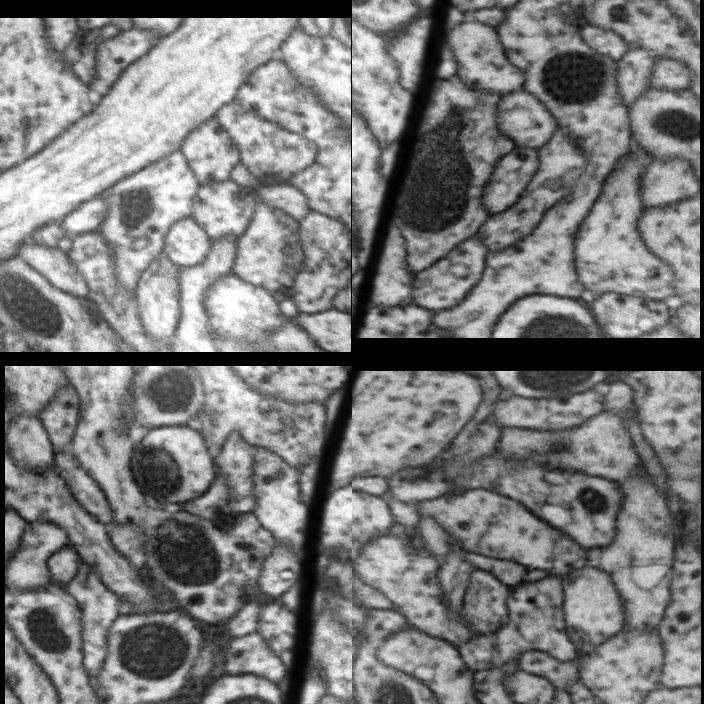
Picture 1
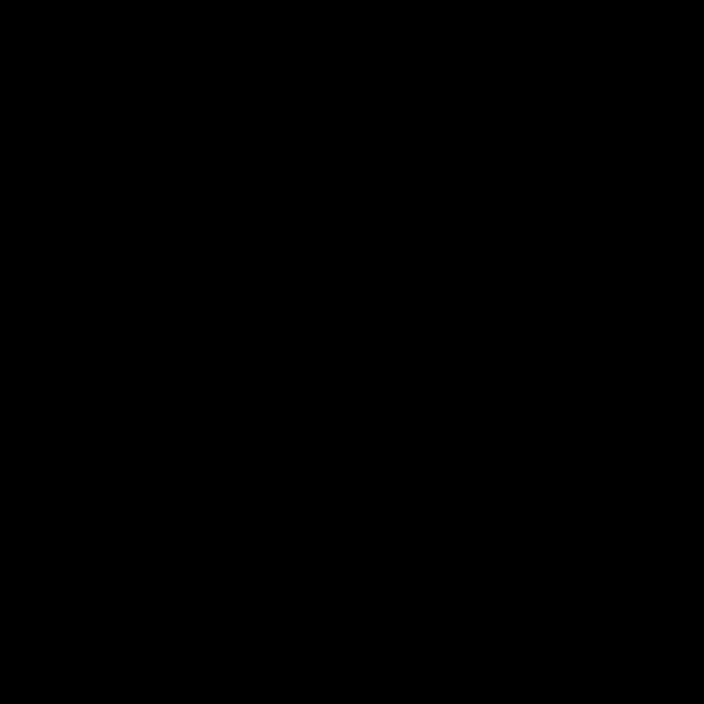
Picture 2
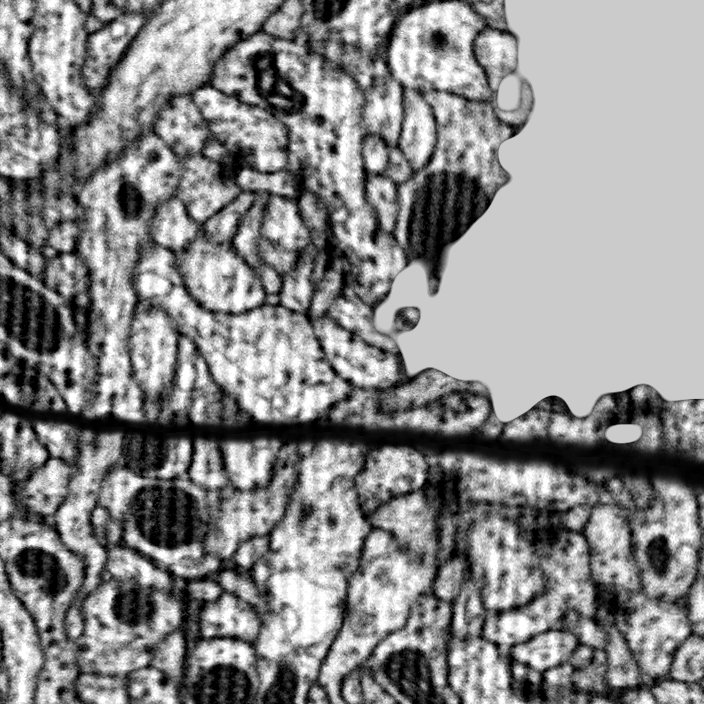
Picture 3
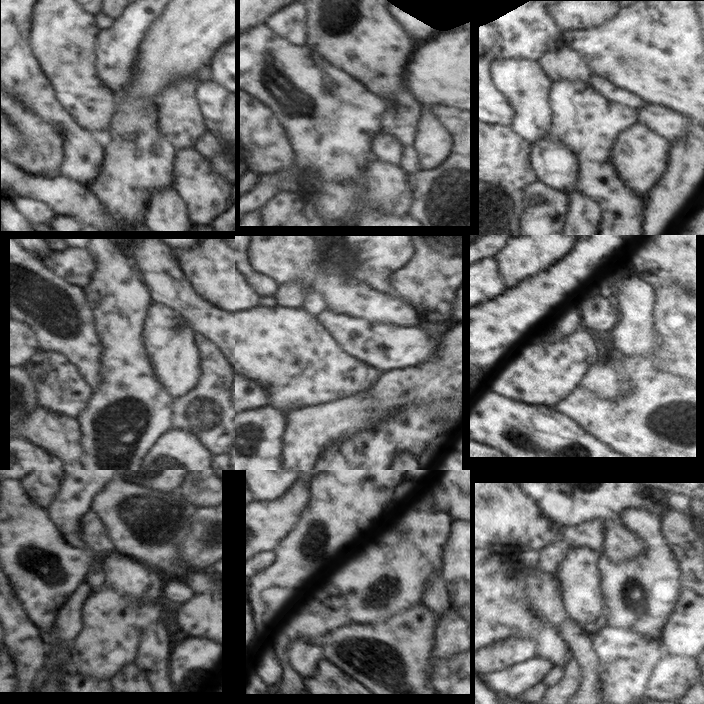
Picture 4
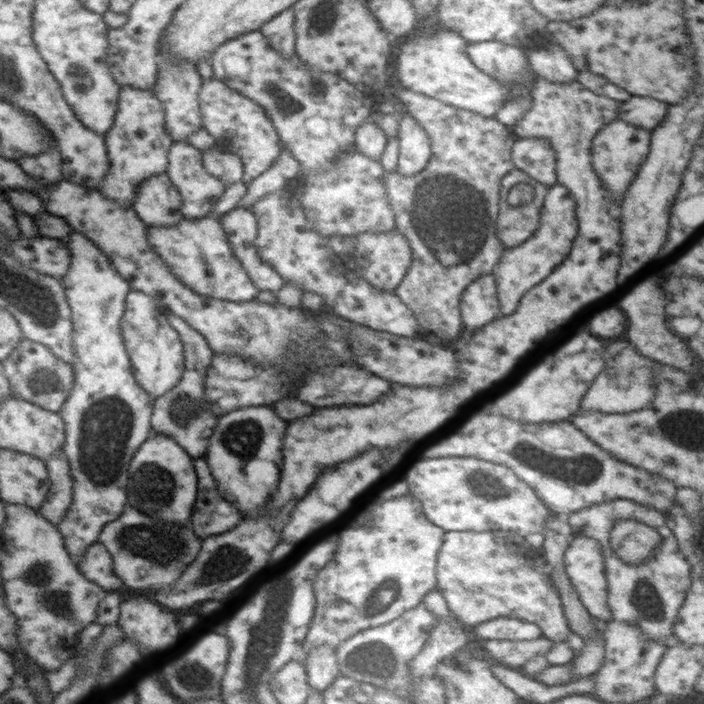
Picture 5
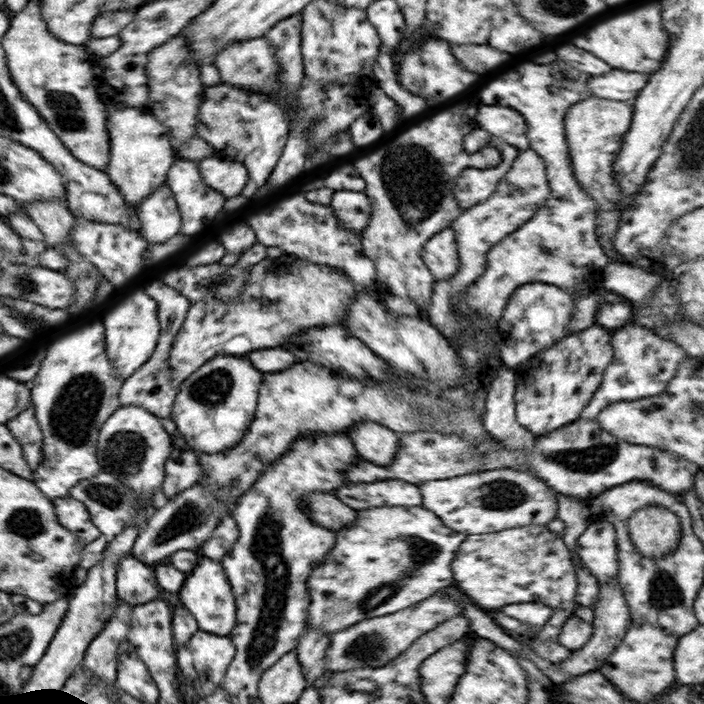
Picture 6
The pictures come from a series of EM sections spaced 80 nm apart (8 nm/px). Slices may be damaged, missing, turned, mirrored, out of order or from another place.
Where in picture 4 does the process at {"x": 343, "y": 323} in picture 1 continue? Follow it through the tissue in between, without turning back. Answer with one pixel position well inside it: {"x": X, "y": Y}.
{"x": 386, "y": 347}

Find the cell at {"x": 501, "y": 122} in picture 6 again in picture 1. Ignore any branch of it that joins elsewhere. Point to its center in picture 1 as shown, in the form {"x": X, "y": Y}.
{"x": 524, "y": 119}

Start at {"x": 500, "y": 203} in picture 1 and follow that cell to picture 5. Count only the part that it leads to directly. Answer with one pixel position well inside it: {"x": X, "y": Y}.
{"x": 522, "y": 198}

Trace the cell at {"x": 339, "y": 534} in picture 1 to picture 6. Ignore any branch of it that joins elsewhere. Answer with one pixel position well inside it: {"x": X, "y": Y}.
{"x": 396, "y": 493}

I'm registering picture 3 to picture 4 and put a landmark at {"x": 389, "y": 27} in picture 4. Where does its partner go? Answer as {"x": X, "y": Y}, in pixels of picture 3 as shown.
{"x": 374, "y": 6}

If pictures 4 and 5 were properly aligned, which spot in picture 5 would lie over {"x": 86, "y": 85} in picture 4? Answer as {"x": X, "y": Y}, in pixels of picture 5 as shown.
{"x": 92, "y": 84}

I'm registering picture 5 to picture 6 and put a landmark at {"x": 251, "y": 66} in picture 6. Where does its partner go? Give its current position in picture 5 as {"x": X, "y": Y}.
{"x": 239, "y": 57}

